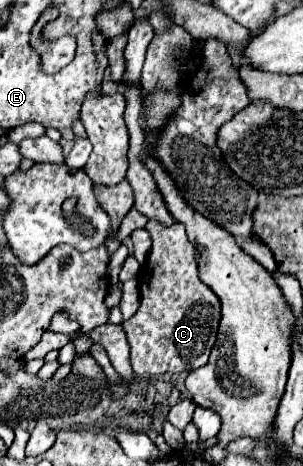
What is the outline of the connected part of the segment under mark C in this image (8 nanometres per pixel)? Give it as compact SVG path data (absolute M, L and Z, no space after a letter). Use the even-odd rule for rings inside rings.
M151 219L147 222L147 232L153 238L153 246L143 266L143 276L147 280L139 282L141 306L131 318L123 320L123 330L131 346L133 372L149 378L165 372L175 374L201 368L207 364L217 340L221 302L199 278L197 248L189 242L185 226L179 222L165 226Z

